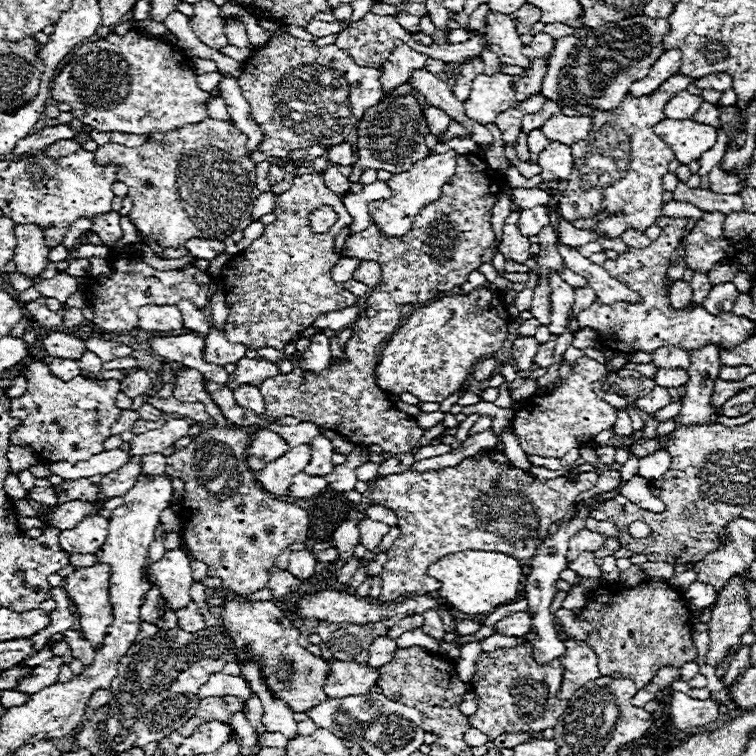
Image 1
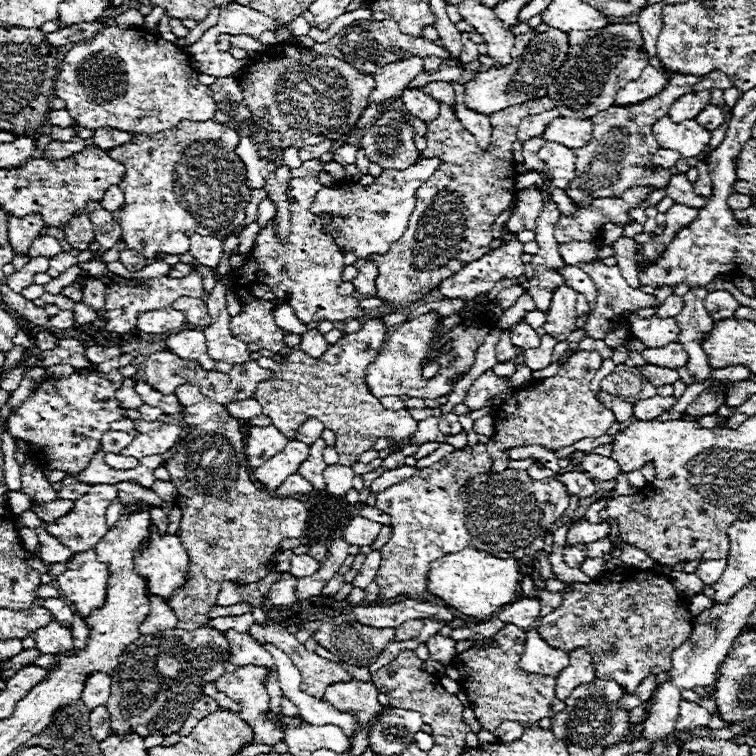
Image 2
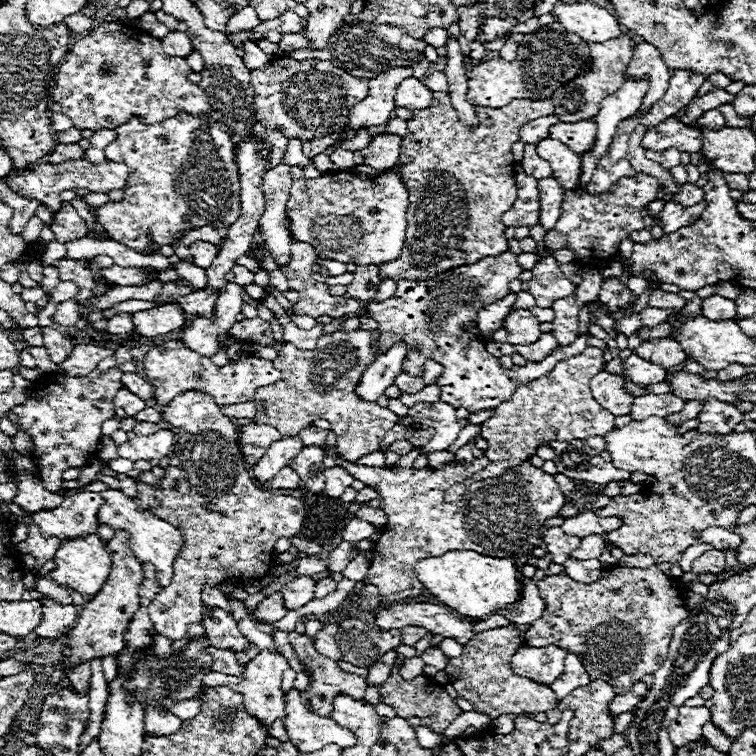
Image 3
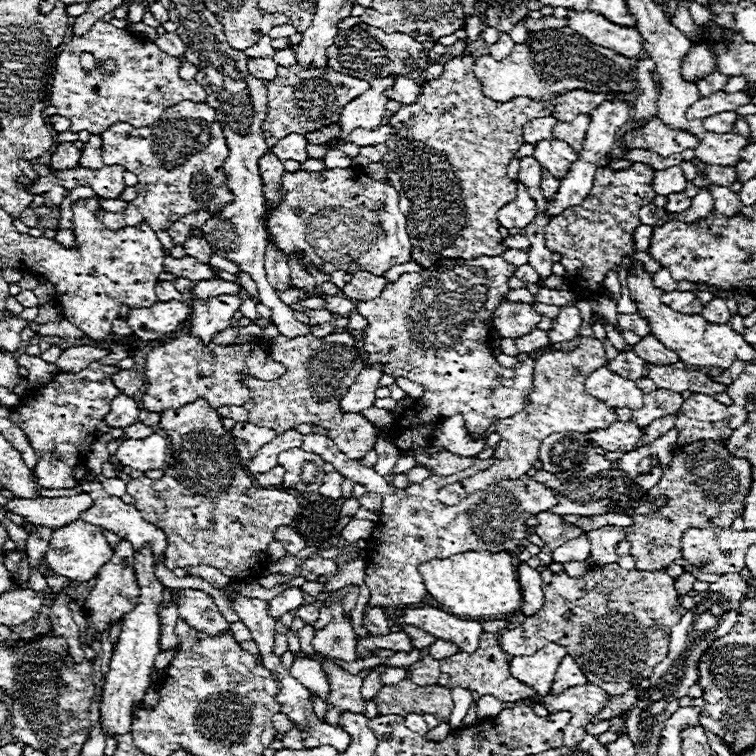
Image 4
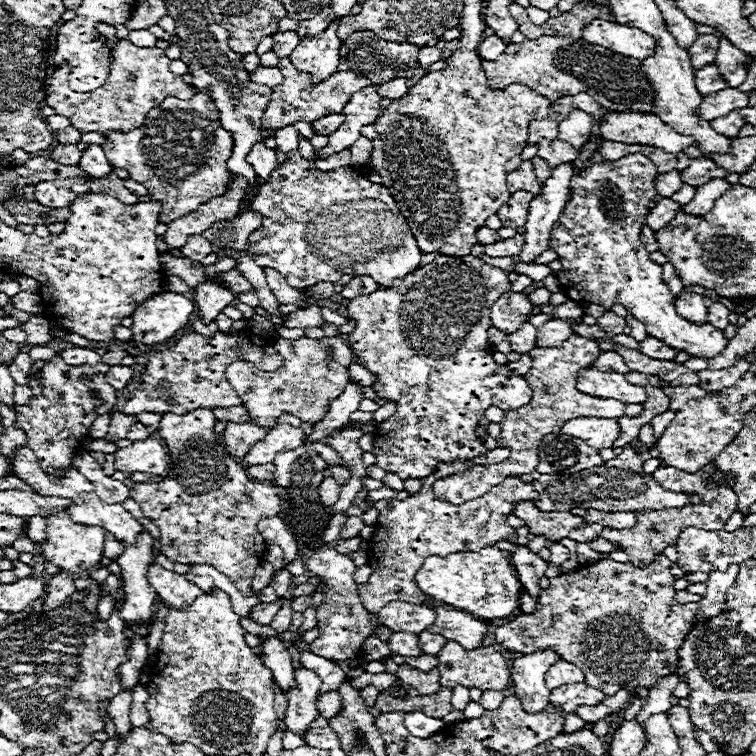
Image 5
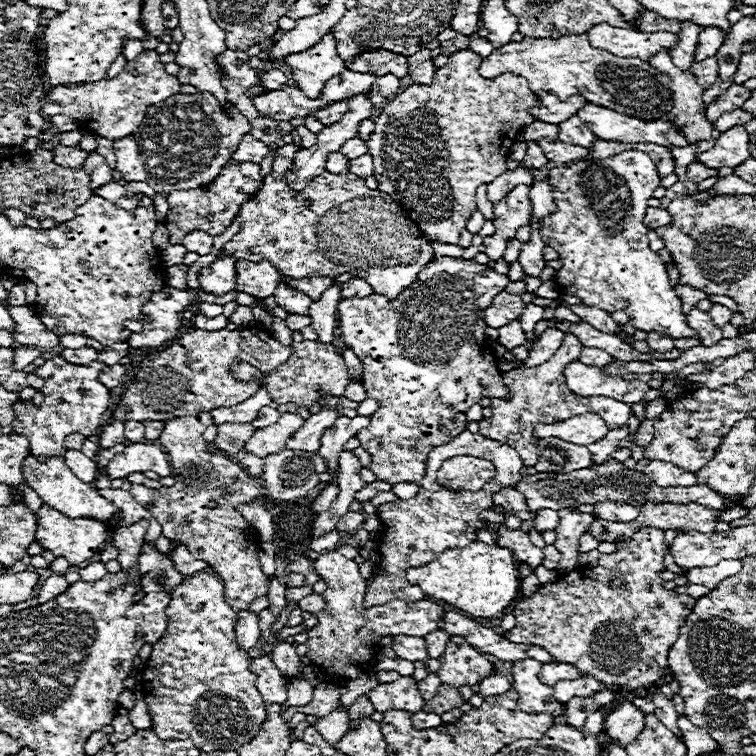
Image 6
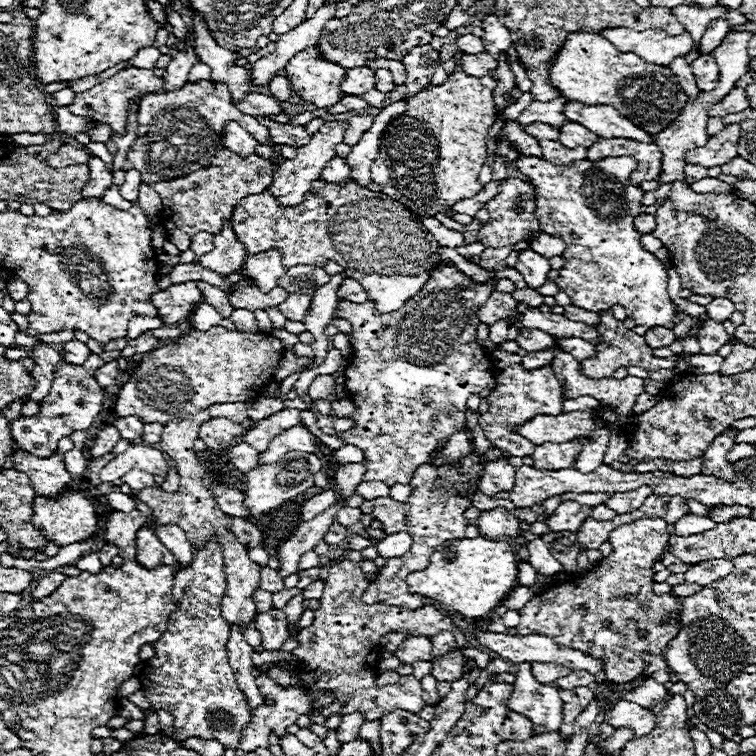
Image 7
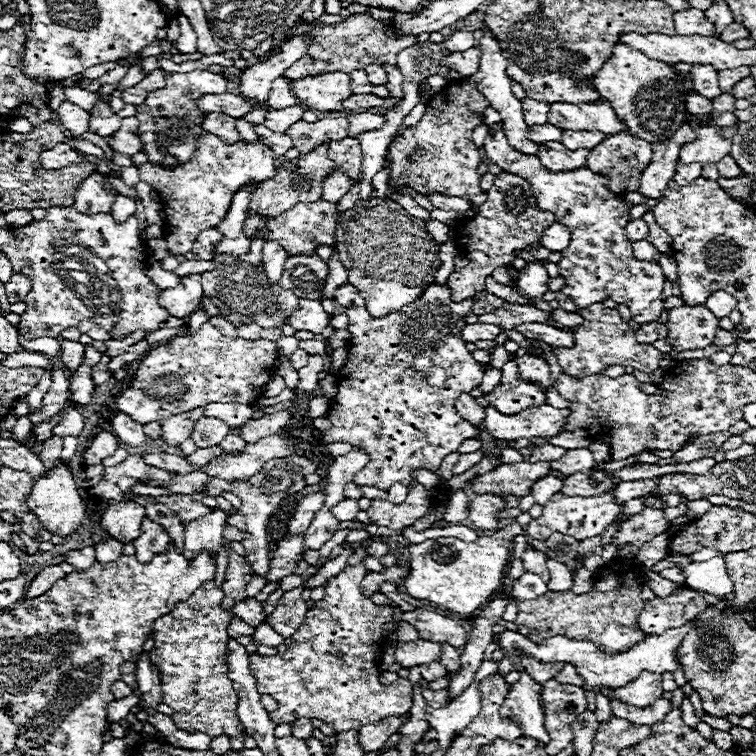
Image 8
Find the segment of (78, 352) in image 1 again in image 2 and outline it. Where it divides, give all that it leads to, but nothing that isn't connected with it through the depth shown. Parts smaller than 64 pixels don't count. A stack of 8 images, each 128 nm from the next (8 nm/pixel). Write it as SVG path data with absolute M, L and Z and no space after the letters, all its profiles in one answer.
M44 330L44 332L38 332L36 338L34 338L34 344L38 346L38 350L54 350L58 346L58 336L54 336L52 332Z

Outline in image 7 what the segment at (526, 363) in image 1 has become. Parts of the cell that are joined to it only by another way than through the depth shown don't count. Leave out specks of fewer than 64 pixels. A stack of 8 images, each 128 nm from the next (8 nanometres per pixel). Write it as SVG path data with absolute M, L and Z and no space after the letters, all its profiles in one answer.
M492 292L486 304L478 310L478 318L482 324L494 324L498 320L508 320L518 308L518 302L508 292Z

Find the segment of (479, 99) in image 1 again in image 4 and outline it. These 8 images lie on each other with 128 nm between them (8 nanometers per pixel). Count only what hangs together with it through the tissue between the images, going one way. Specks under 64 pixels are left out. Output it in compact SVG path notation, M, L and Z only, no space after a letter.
M568 26L530 32L526 42L516 44L512 54L502 62L496 62L492 56L480 56L474 62L474 72L482 84L482 92L496 102L508 102L510 98L516 98L516 96L528 96L534 100L552 100L558 94L578 90L578 88L584 88L590 92L638 92L634 86L634 60L628 60L626 56L622 58L622 54L610 48L602 48L588 42Z

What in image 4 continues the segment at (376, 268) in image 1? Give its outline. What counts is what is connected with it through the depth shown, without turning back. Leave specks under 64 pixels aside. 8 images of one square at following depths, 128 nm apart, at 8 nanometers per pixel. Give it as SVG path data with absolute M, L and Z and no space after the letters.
M358 270L352 274L352 280L342 288L342 292L346 298L370 300L370 298L378 298L378 294L384 290L384 286L386 286L384 276L376 276L376 274Z

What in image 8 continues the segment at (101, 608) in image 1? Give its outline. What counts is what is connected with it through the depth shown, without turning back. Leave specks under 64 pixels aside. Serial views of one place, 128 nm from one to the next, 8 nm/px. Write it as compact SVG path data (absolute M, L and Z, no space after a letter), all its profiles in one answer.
M58 462L46 476L34 480L34 488L28 498L28 508L36 514L36 518L42 522L42 526L46 526L46 530L50 530L56 536L72 536L82 526L82 520L86 514L84 500L80 498L74 478L72 478L70 470L66 466L62 466L62 462Z

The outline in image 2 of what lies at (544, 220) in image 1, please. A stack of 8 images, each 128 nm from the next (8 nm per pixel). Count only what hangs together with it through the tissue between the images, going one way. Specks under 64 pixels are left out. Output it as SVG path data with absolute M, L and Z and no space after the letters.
M534 186L518 192L516 196L518 196L518 208L514 210L512 218L508 220L510 230L514 230L514 232L534 230L536 228L536 220L538 220L542 208L544 208L542 196L534 190Z

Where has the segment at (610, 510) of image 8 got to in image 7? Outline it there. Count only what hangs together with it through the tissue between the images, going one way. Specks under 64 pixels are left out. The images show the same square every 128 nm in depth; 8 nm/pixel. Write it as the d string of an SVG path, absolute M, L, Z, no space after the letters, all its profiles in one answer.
M562 502L556 510L554 516L548 518L548 526L552 532L558 532L558 530L570 530L570 532L576 532L578 526L590 516L592 508L590 506L582 506L578 502Z

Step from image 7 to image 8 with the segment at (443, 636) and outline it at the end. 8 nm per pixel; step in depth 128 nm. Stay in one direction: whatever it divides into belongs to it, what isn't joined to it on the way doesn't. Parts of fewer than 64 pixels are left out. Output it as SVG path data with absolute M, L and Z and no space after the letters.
M444 642L442 644L442 658L440 660L442 660L444 666L450 666L450 674L452 674L460 666L460 650L450 646L448 642Z

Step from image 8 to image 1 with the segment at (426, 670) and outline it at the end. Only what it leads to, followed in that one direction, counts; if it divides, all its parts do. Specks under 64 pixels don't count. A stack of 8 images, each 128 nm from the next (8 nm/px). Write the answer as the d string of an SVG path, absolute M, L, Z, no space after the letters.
M528 642L514 648L482 652L476 664L476 674L470 680L472 690L478 696L478 710L468 716L470 728L484 732L490 742L500 734L526 732L534 736L546 728L554 728L558 718L568 708L568 702L556 698L562 682L562 670L564 668L558 658L548 664L538 664Z

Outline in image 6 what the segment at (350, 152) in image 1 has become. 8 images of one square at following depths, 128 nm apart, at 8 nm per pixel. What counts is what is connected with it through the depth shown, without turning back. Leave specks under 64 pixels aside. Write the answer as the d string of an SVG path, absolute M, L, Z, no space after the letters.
M338 152L338 154L328 154L328 160L326 160L326 170L332 172L332 174L346 174L348 172L348 164L350 160Z

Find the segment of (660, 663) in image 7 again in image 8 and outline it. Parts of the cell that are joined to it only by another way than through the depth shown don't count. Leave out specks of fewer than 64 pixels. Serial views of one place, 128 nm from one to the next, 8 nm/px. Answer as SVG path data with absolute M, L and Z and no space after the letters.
M688 622L686 626L680 626L678 630L668 630L666 634L660 636L648 636L644 642L640 642L638 646L632 646L628 652L622 654L604 654L600 652L592 642L578 642L578 640L568 640L564 636L554 636L548 640L542 640L540 644L532 642L530 638L518 634L518 632L502 632L496 636L498 646L508 654L508 656L532 656L540 662L562 662L562 664L572 664L578 674L582 674L586 686L608 686L608 688L622 688L628 682L636 680L644 670L648 672L674 672L678 668L678 662L674 658L674 652L678 648L678 644L682 642L682 638L688 634L692 622Z

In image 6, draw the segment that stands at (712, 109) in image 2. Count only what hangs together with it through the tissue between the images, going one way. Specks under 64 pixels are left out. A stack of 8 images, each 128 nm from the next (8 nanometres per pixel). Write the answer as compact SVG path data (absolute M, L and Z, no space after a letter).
M732 110L732 112L722 114L718 120L714 120L714 128L718 132L726 132L726 130L730 130L734 126L744 126L750 120L752 120L752 114L746 114L744 110Z

